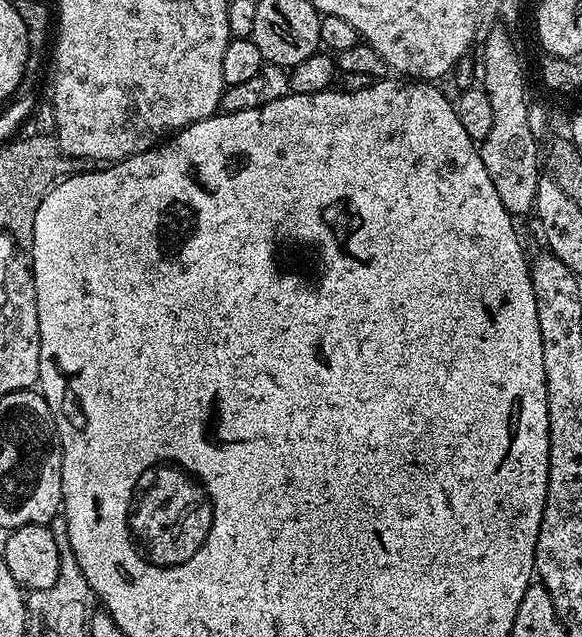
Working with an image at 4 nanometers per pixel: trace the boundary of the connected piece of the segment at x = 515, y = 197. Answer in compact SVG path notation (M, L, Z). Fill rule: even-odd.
M500 27L494 28L482 45L482 71L480 87L487 93L494 123L490 126L490 135L486 135L486 139L479 142L480 158L486 167L486 175L490 175L490 183L494 183L494 191L498 191L498 199L502 199L502 207L506 207L506 211L511 213L513 218L520 219L527 213L529 216L536 204L536 192L542 176L542 149L536 146L539 145L538 138L534 131L530 131L530 102L526 95L522 65L511 37Z

